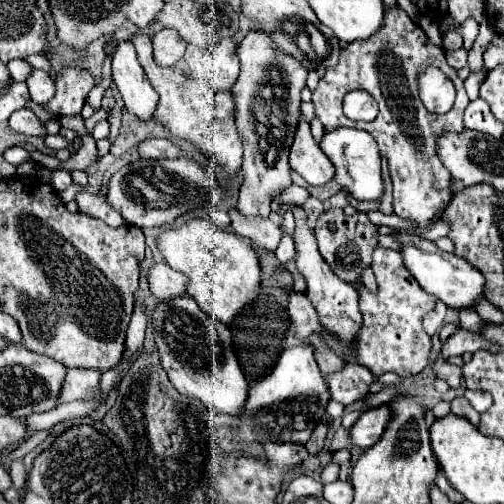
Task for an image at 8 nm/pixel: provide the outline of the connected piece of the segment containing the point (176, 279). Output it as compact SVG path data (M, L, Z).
M158 263L150 269L148 283L150 283L150 291L154 293L154 297L158 301L170 301L170 299L176 299L186 293L188 277L170 269L164 263Z

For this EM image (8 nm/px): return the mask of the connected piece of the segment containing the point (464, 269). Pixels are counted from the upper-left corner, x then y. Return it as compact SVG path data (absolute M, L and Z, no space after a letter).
M398 233L400 241L402 241L402 257L404 257L404 265L408 267L408 271L412 273L412 277L420 283L420 287L430 293L436 295L440 301L444 301L448 307L452 309L470 309L474 307L482 297L484 297L484 289L486 289L486 279L484 275L472 267L468 261L464 261L462 257L456 257L452 253L440 251L432 241L420 239L416 235L408 235L408 233Z

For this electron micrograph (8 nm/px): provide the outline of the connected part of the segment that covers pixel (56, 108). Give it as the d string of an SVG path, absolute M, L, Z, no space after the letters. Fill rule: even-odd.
M66 67L56 79L56 95L44 107L60 115L78 115L92 87L94 77L88 71Z

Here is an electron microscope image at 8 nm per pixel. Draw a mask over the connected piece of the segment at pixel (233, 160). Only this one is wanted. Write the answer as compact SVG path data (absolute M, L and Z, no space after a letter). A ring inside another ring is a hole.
M134 33L130 41L138 53L138 61L144 67L152 87L160 95L154 119L164 123L172 131L172 135L194 143L202 151L208 151L222 167L226 167L228 173L236 173L242 165L242 143L240 143L240 135L234 123L232 93L230 91L210 91L202 83L186 77L182 69L178 67L166 69L166 67L156 65L152 59L152 41L148 35Z

